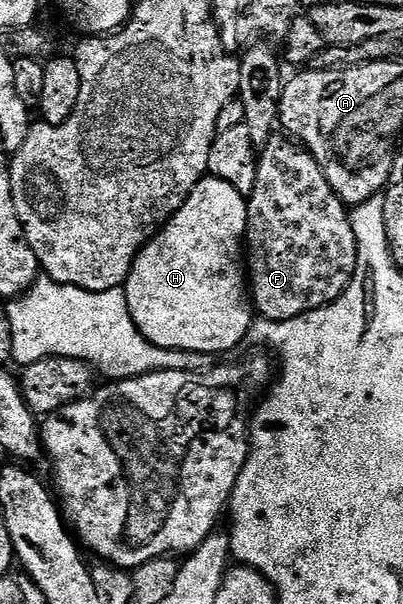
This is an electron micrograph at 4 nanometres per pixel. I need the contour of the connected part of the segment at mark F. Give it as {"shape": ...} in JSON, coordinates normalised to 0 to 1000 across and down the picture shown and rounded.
{"shape":[[[677,220],[643,252],[630,313],[610,334],[610,455],[620,464],[623,500],[653,526],[720,531],[819,505],[864,477],[888,432],[868,349],[824,318],[819,300],[809,300],[789,267],[767,250],[702,222]]]}

